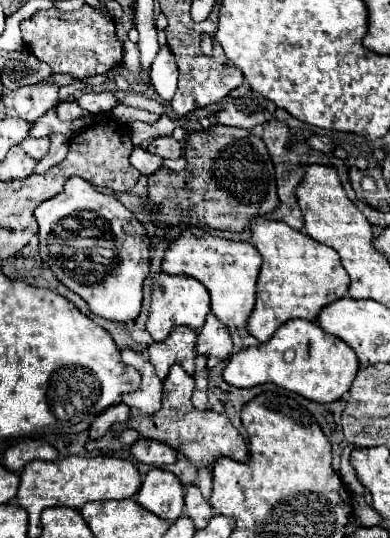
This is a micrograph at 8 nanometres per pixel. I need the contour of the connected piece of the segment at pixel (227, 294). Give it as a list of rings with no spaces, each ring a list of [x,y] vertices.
[[[201,228],[183,230],[169,244],[161,262],[161,270],[167,274],[187,274],[199,280],[211,294],[213,314],[225,322],[227,328],[239,328],[247,324],[247,318],[255,306],[255,280],[259,276],[259,268],[261,254],[251,244],[213,236]]]

